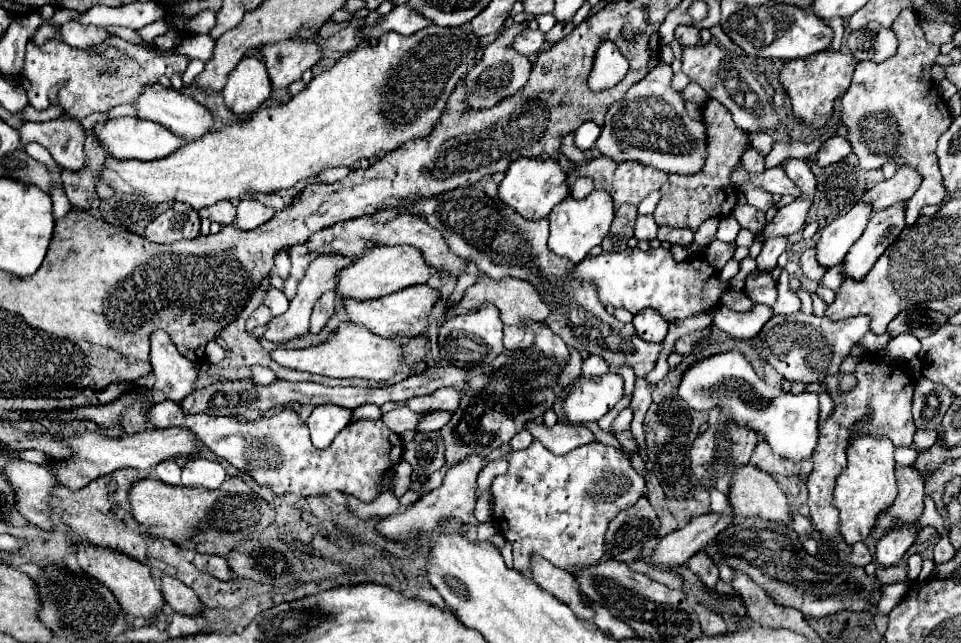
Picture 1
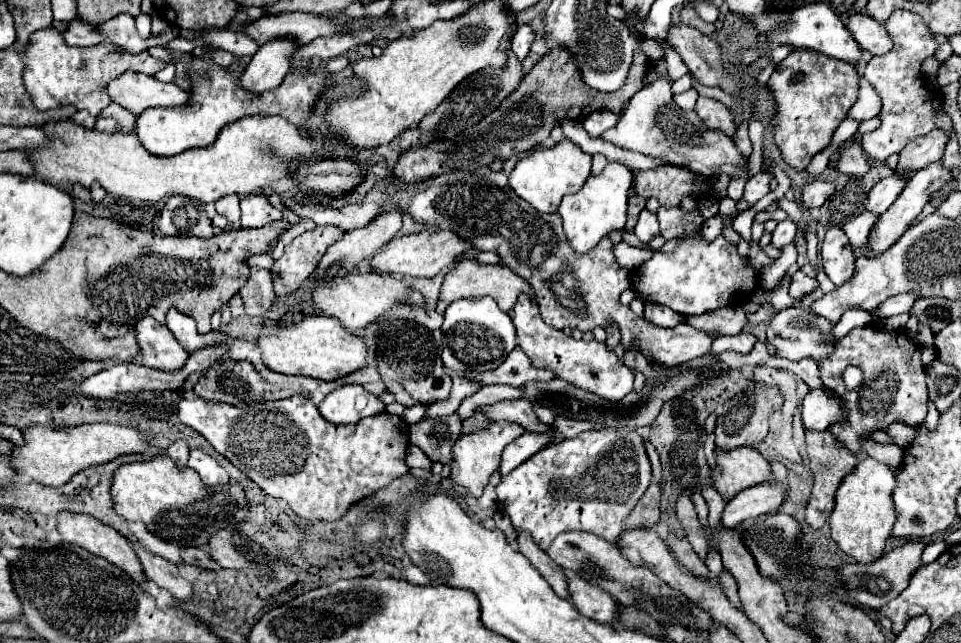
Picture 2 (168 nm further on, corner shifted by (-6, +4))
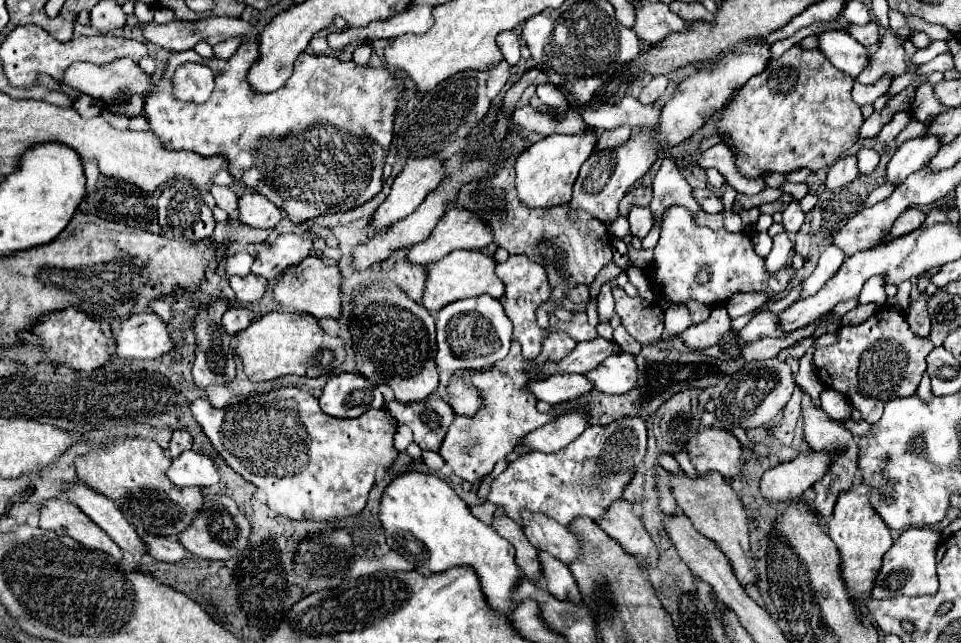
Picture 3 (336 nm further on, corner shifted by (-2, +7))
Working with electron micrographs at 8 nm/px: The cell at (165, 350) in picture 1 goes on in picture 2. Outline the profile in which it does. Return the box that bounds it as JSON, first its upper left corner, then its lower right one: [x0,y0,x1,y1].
[135,316,187,372]

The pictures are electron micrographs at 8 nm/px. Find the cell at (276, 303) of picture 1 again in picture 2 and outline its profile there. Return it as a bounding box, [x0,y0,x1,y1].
[167,308,231,352]

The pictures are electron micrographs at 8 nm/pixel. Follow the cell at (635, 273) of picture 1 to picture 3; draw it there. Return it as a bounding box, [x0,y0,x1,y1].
[651,205,793,307]

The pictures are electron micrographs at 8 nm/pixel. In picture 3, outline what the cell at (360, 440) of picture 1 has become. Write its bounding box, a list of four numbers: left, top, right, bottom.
[189,387,399,521]

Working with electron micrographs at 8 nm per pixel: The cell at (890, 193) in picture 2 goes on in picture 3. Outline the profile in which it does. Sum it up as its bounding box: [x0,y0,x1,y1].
[887,137,941,187]

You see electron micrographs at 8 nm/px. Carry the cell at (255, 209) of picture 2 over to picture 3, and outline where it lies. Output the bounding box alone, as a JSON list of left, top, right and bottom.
[239,193,281,229]

